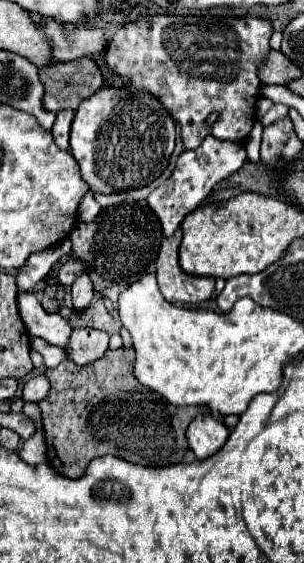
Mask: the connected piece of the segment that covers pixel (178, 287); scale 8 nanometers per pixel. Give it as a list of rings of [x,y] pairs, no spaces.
[[[181,230],[165,238],[157,256],[157,282],[163,298],[173,304],[199,304],[213,296],[215,280],[189,276],[183,272],[177,260],[177,248],[181,244]]]

